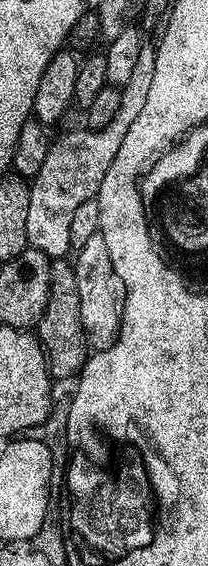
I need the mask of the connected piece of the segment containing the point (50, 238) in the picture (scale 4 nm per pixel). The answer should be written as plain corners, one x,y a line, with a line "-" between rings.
143,43
131,77
121,85
120,108
108,126
94,131
81,128
59,139
56,138
50,145
40,172
29,183
27,243
40,249
52,260
63,259
69,255
72,216
81,203
97,197
100,184
104,182
125,135
136,122
137,115
144,110
155,73
155,50
156,46
153,43

